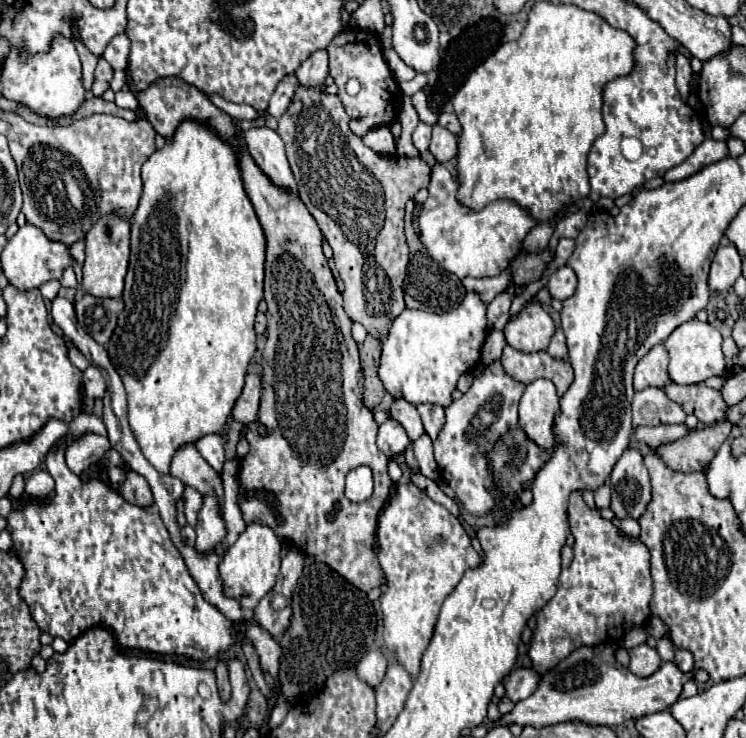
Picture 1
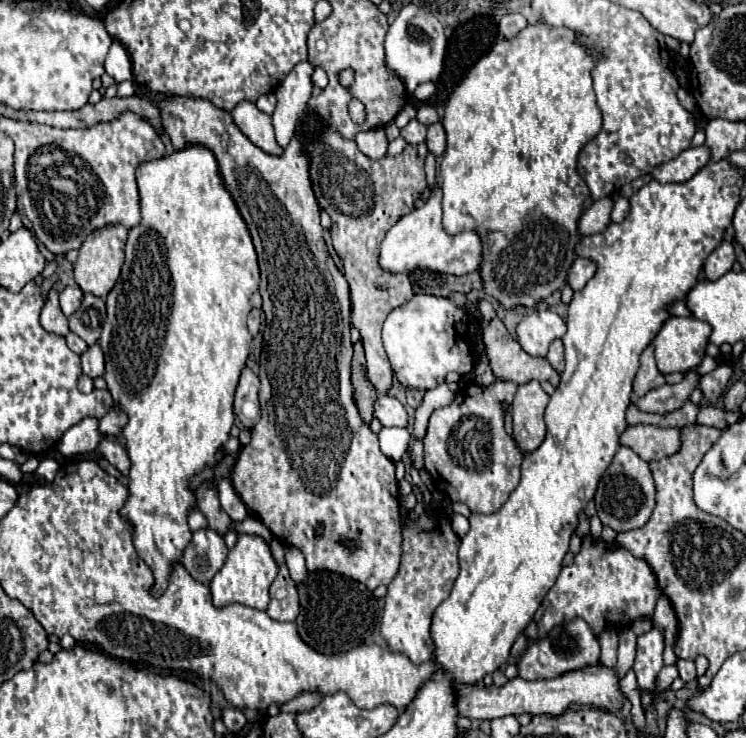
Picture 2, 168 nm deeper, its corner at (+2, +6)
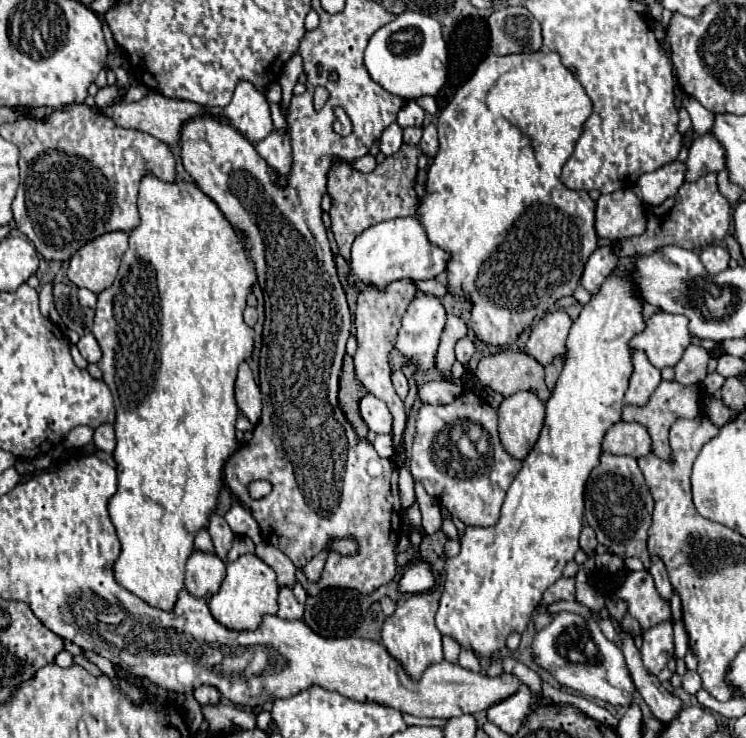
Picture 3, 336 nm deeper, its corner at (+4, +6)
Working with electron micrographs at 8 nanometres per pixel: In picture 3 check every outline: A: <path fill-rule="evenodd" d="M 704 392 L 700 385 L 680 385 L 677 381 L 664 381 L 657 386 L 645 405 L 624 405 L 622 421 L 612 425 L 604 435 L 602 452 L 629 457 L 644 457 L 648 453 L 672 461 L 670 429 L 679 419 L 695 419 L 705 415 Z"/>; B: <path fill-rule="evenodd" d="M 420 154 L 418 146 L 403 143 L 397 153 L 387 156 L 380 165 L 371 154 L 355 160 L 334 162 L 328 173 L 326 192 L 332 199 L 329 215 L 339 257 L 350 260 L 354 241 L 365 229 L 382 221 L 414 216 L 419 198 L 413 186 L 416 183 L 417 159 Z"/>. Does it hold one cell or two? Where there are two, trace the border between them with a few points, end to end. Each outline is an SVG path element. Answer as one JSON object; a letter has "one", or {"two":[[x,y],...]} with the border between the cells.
{"A":{"two":[[622,421],[638,422],[648,432],[652,451]]},"B":{"two":[[349,161],[349,165],[352,168],[362,172],[369,172],[378,164]]}}

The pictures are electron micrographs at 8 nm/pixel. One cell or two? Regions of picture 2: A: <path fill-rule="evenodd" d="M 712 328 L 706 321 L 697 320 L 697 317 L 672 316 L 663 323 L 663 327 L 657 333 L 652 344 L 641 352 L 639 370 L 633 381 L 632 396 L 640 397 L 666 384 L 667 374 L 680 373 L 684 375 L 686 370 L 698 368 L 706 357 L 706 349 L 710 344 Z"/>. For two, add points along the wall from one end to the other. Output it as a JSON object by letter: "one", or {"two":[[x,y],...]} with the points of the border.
{"A":{"two":[[652,344],[655,364],[665,375]]}}

